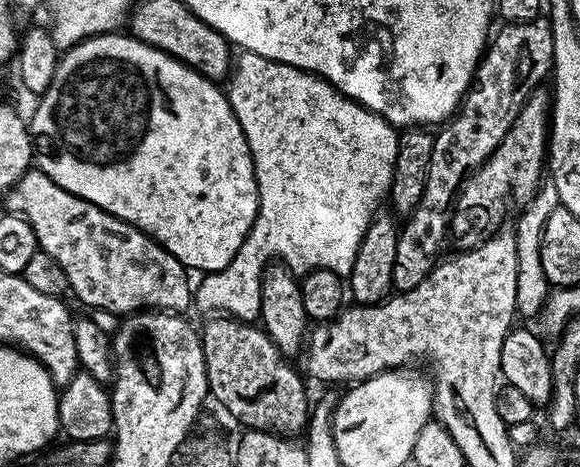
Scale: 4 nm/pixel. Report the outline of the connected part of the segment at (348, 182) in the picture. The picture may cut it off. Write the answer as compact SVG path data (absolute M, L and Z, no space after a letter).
M239 52L229 81L230 106L244 131L244 139L248 139L254 164L258 214L232 263L220 271L205 274L199 285L197 282L192 297L200 308L211 309L211 314L254 323L259 320L260 283L267 265L279 261L296 275L314 269L350 274L352 263L356 263L356 251L360 251L360 239L364 239L364 231L368 231L375 213L379 212L378 204L381 201L383 204L390 192L399 130L351 97L345 97L318 74L264 59L264 55Z

